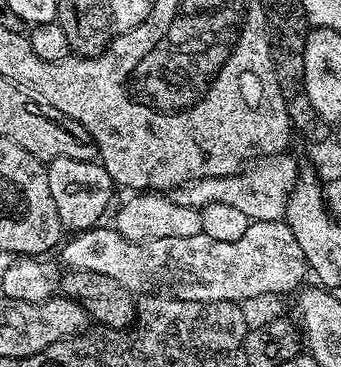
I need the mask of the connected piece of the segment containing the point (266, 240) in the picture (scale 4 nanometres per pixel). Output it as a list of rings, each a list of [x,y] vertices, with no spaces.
[[[284,221],[249,222],[238,241],[214,241],[214,237],[199,234],[135,243],[111,226],[104,226],[97,225],[73,234],[72,240],[69,243],[67,240],[59,248],[58,255],[64,258],[66,266],[72,267],[73,272],[89,271],[114,277],[118,285],[133,293],[152,293],[163,289],[171,298],[182,301],[243,304],[244,299],[256,299],[259,295],[295,292],[305,282],[304,275],[309,274],[302,249],[298,249],[294,233]]]

